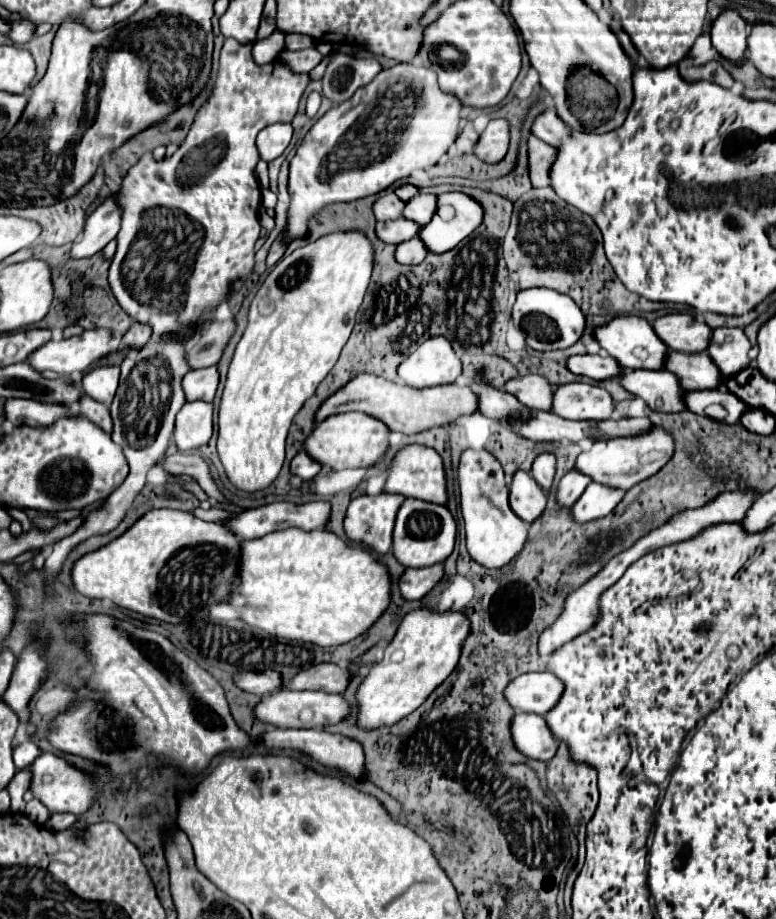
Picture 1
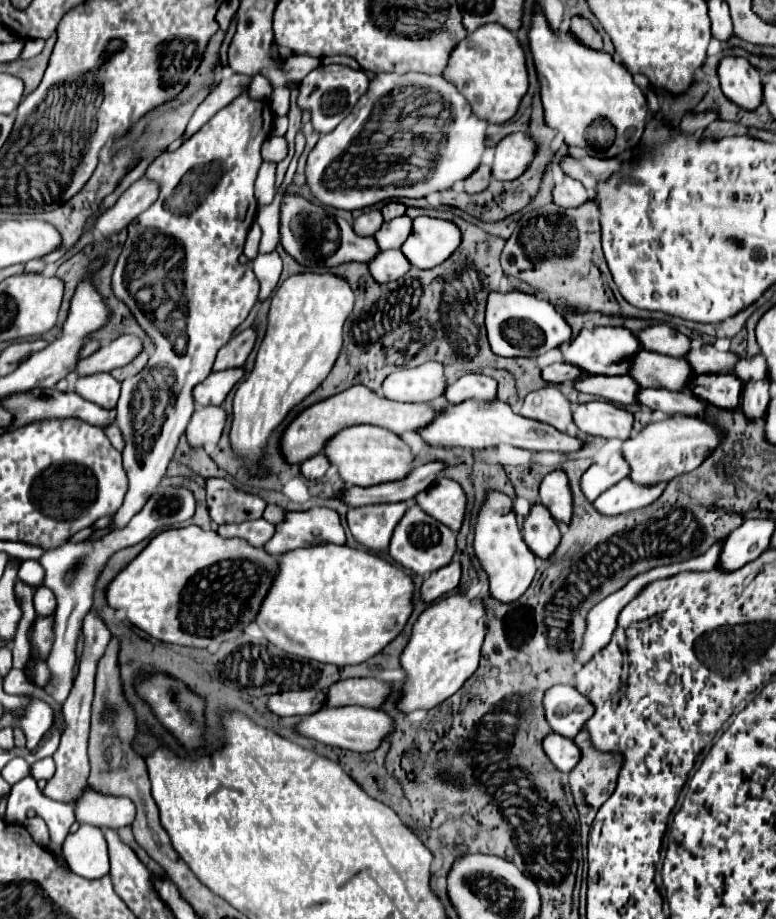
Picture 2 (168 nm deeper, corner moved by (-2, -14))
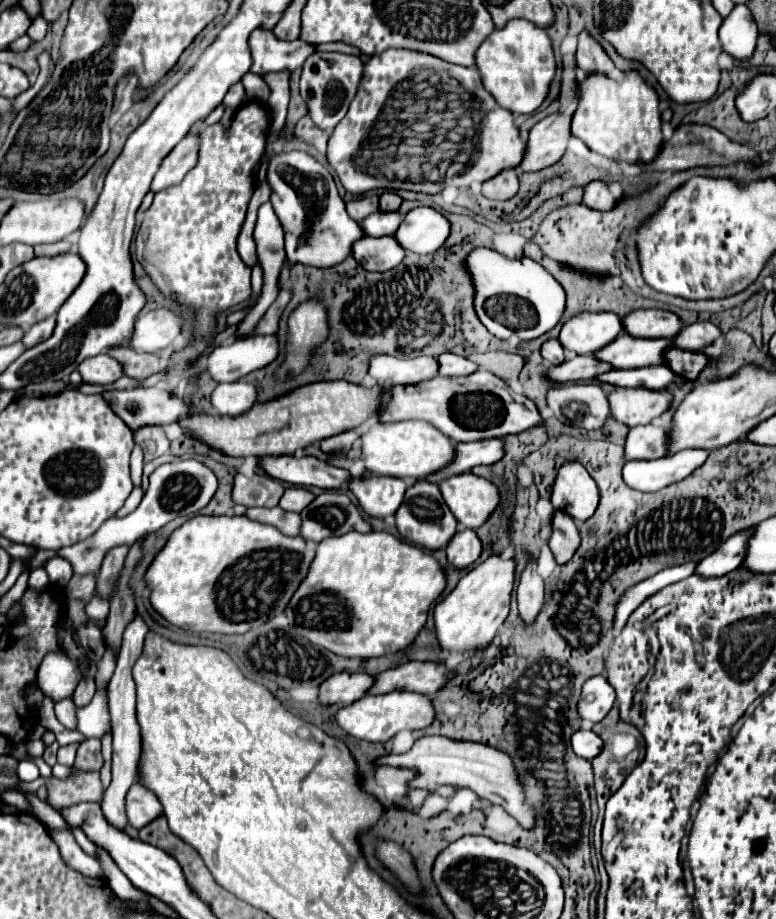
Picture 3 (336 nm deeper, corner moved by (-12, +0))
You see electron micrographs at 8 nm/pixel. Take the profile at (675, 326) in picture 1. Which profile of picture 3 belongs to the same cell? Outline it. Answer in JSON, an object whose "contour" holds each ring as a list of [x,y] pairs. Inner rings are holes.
{"contour":[[[636,309],[634,313],[628,313],[628,317],[622,317],[624,333],[640,339],[672,339],[680,329],[680,319],[662,309]]]}

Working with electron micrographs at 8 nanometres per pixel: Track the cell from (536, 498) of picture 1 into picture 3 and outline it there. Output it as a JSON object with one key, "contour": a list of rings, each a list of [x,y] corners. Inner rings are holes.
{"contour":[[[556,511],[552,519],[552,535],[550,535],[550,549],[554,553],[556,563],[564,565],[566,561],[570,561],[578,547],[580,547],[580,535],[572,517],[568,517],[562,511]]]}

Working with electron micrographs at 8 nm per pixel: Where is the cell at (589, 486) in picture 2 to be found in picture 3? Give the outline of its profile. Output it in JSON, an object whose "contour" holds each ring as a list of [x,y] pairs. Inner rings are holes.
{"contour":[[[636,425],[630,429],[624,453],[626,459],[658,459],[668,453],[668,429],[670,425]]]}

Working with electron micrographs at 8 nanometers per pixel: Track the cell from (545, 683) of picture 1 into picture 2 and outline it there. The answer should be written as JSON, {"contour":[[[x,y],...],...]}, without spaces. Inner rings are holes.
{"contour":[[[554,685],[542,697],[542,707],[550,727],[564,735],[574,737],[594,713],[594,707],[572,685]]]}

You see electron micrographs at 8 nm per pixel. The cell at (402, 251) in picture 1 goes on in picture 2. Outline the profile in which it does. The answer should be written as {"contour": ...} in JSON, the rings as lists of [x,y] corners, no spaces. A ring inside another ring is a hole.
{"contour":[[[380,251],[376,259],[372,259],[368,265],[372,277],[378,283],[396,281],[398,277],[404,277],[412,269],[410,261],[406,259],[406,255],[402,255],[402,251]]]}

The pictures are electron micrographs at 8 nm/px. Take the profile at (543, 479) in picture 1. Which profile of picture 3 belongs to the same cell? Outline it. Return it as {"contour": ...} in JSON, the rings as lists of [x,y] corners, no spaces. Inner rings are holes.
{"contour":[[[572,461],[558,471],[552,489],[554,509],[568,513],[576,521],[586,521],[596,511],[598,499],[598,487],[584,467]]]}

